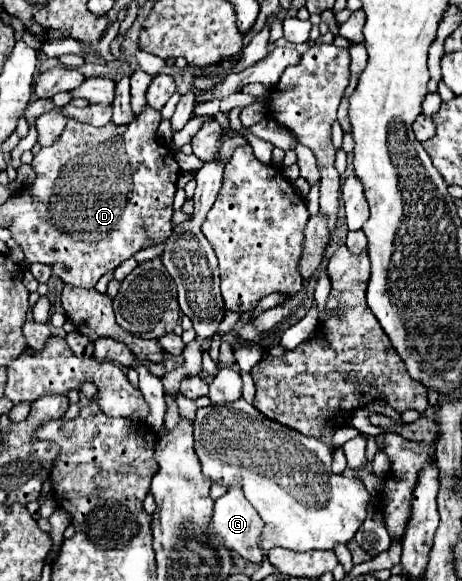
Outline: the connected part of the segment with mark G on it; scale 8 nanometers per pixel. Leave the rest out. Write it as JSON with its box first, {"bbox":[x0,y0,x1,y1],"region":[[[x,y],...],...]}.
{"bbox":[210,484,263,563],"region":[[[238,484],[232,486],[222,498],[216,500],[210,528],[222,540],[222,546],[228,548],[228,552],[236,552],[236,554],[244,556],[244,559],[253,563],[263,561],[261,549],[258,548],[258,540],[260,540],[260,532],[262,532],[262,518],[252,508],[252,504],[244,498],[244,494],[242,494]]]}

